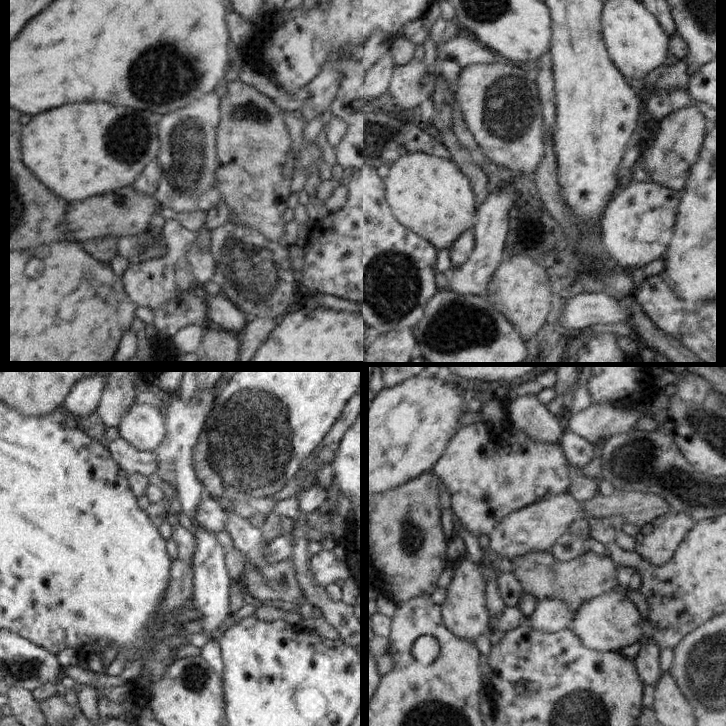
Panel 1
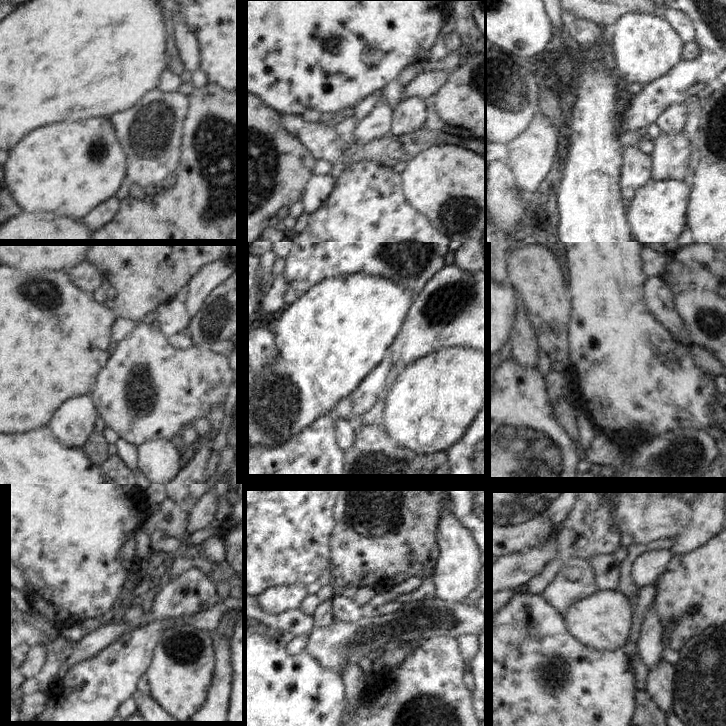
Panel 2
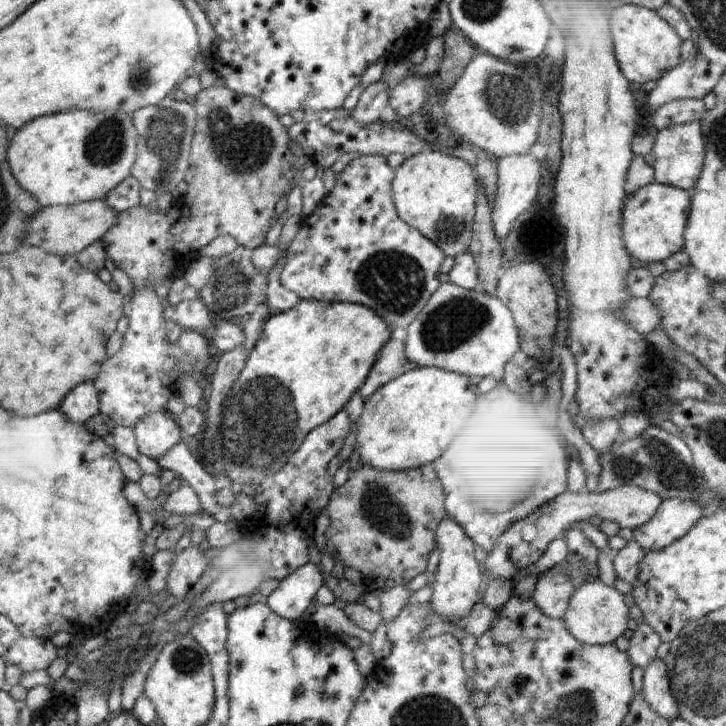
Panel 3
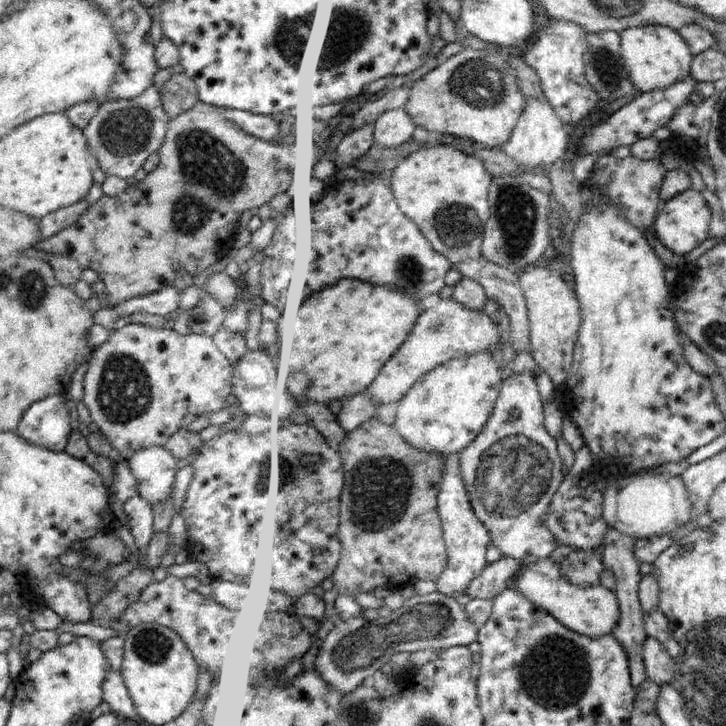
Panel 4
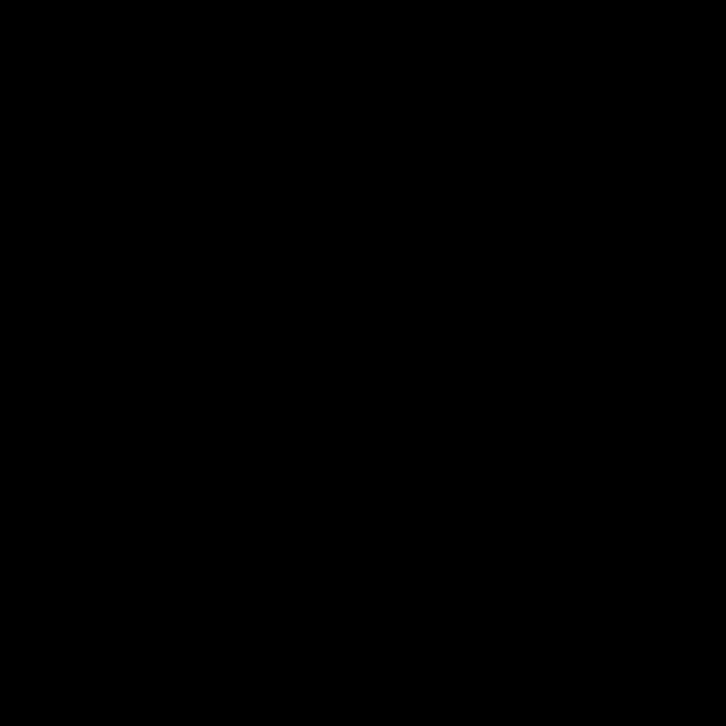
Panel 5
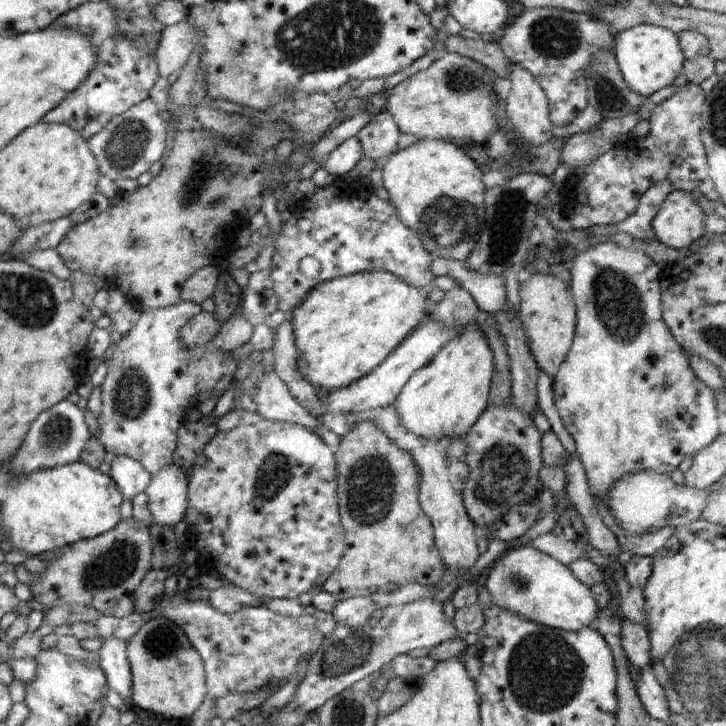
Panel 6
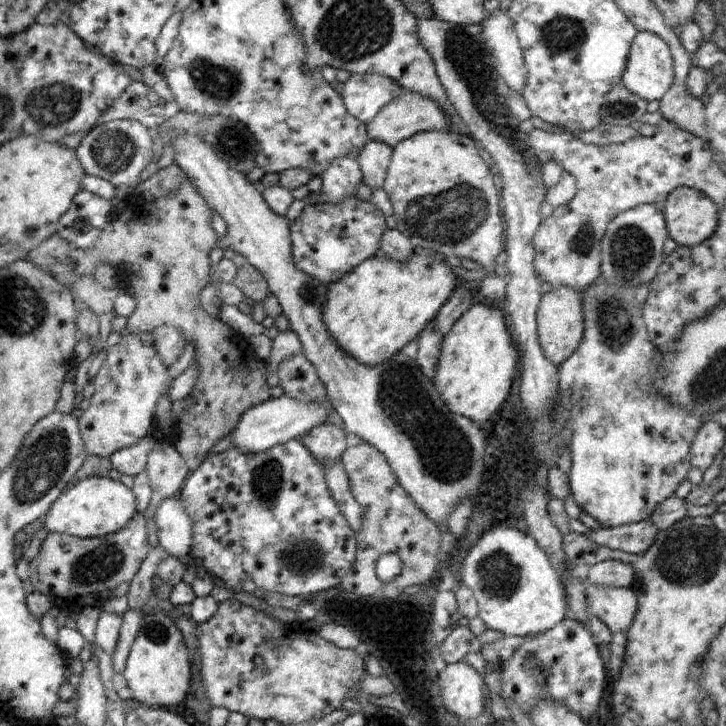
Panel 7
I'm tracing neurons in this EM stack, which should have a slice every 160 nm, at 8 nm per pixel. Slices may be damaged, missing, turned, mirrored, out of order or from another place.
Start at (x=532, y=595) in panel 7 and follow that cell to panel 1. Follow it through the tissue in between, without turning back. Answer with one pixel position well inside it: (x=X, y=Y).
(x=609, y=623)

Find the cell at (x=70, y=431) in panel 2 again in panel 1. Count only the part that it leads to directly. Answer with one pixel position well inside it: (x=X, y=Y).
(x=85, y=398)

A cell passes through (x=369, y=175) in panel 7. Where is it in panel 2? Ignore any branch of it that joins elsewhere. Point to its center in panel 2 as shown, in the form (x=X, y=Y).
(x=410, y=116)

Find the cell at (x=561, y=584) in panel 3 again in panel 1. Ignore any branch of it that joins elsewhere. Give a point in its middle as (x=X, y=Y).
(x=553, y=615)

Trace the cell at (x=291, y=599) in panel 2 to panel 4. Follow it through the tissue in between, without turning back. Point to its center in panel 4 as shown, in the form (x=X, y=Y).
(x=236, y=597)

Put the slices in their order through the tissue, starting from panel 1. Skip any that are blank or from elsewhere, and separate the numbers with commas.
1, 3, 2, 4, 6, 7

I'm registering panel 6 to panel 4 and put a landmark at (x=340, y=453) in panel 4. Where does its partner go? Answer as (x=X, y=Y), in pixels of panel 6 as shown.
(x=335, y=452)

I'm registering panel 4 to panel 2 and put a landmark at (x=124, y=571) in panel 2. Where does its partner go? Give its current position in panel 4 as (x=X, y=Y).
(x=100, y=573)

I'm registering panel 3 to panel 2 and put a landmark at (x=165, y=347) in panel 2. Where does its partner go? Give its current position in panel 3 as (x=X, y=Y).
(x=166, y=336)

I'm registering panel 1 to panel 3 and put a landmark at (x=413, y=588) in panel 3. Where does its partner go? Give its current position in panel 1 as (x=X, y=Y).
(x=418, y=591)

